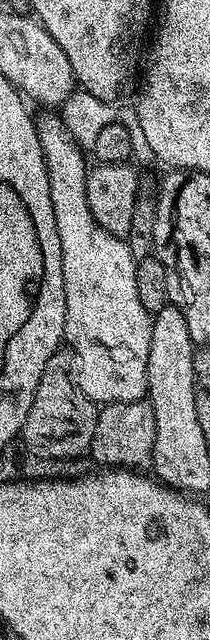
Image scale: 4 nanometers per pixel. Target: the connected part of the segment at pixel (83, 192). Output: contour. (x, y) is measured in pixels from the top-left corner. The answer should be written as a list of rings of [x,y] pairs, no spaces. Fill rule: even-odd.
[[[60,115],[40,117],[37,133],[45,155],[47,178],[51,186],[51,210],[55,210],[55,230],[59,230],[59,246],[63,262],[63,290],[65,291],[65,338],[75,357],[77,385],[87,398],[98,406],[115,402],[135,402],[146,399],[147,350],[151,346],[153,316],[143,310],[135,287],[137,261],[133,259],[128,243],[111,234],[95,222],[91,206],[87,206],[86,153],[74,142]]]

